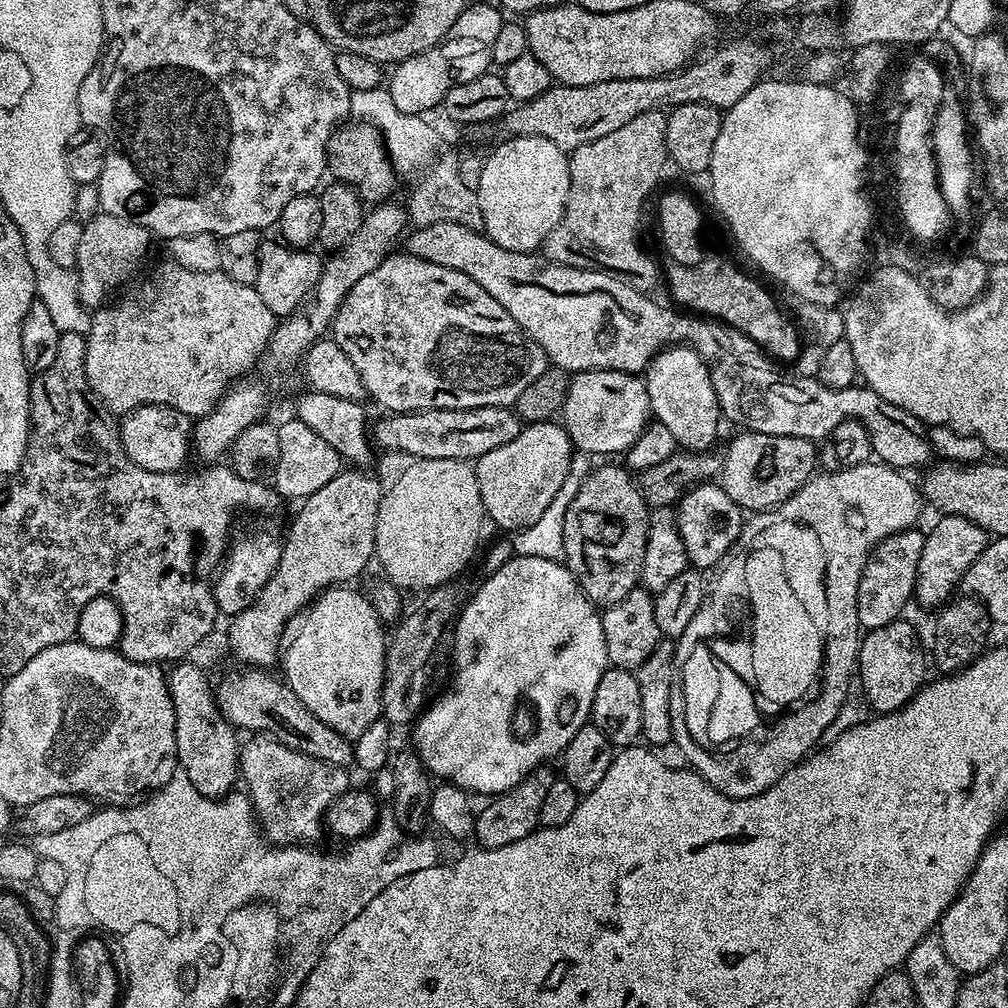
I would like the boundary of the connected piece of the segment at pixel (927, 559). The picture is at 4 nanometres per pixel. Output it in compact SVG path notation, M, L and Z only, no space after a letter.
M941 515L939 517L940 521L937 522L936 525L933 526L932 529L927 529L926 535L924 537L924 545L922 546L922 558L918 558L918 574L916 575L916 590L914 593L915 603L920 603L924 608L933 608L933 610L939 609L941 606L948 603L949 600L953 599L954 593L961 587L964 576L970 570L970 566L975 562L977 558L982 554L982 550L988 545L988 541L990 539L989 533L983 532L982 529L977 526L974 522L970 522L966 518L962 518L961 516L946 516Z

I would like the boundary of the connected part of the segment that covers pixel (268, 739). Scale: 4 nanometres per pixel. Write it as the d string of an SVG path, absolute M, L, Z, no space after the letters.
M256 734L243 741L239 779L246 789L257 825L265 840L276 846L316 842L325 831L324 811L330 802L349 787L349 773L287 746L275 736Z

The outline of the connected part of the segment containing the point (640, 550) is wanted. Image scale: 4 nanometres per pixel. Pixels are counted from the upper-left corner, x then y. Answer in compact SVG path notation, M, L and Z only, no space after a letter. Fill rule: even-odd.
M612 462L601 463L601 468L589 471L566 510L562 526L568 569L597 606L622 602L640 584L650 515L650 505L644 501L633 473L627 467L608 463Z

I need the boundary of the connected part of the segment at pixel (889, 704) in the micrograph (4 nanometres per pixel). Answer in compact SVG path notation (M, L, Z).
M897 618L886 626L865 631L858 644L858 684L864 690L871 711L876 714L897 712L902 705L909 704L926 680L924 652L920 649L916 628L904 619Z

